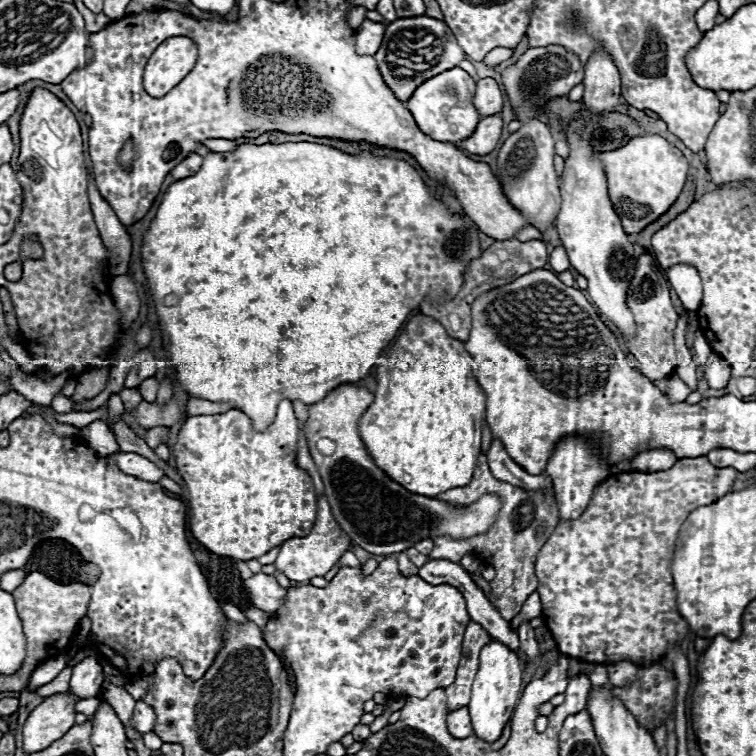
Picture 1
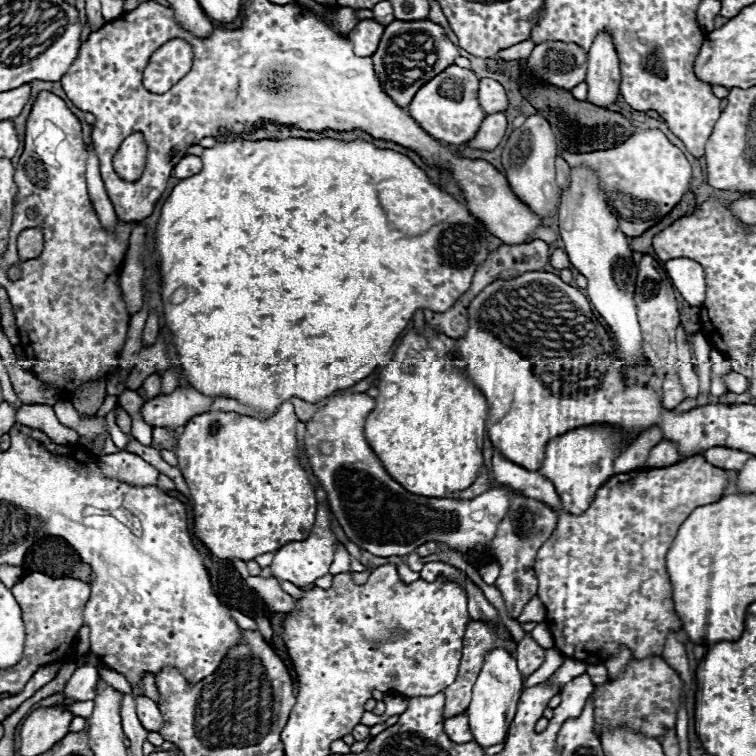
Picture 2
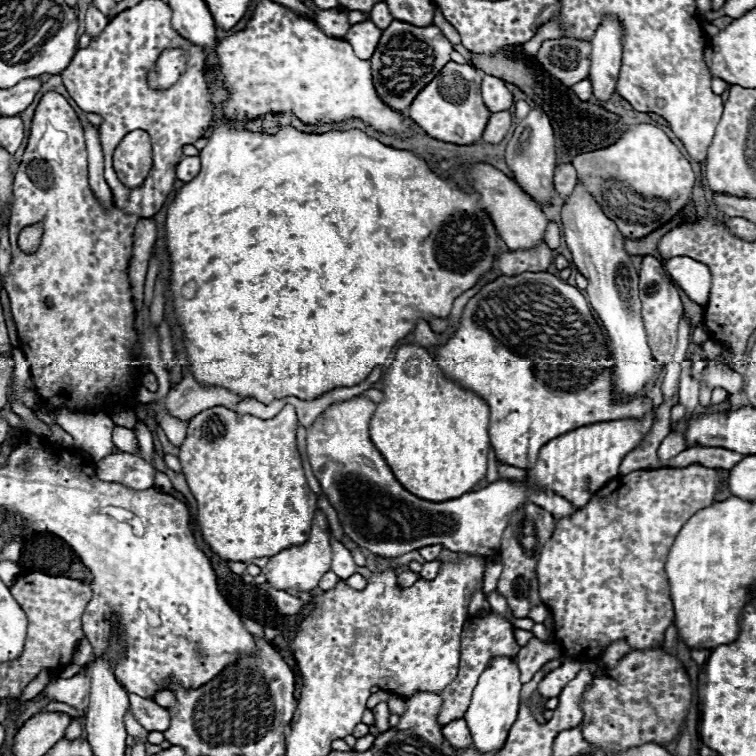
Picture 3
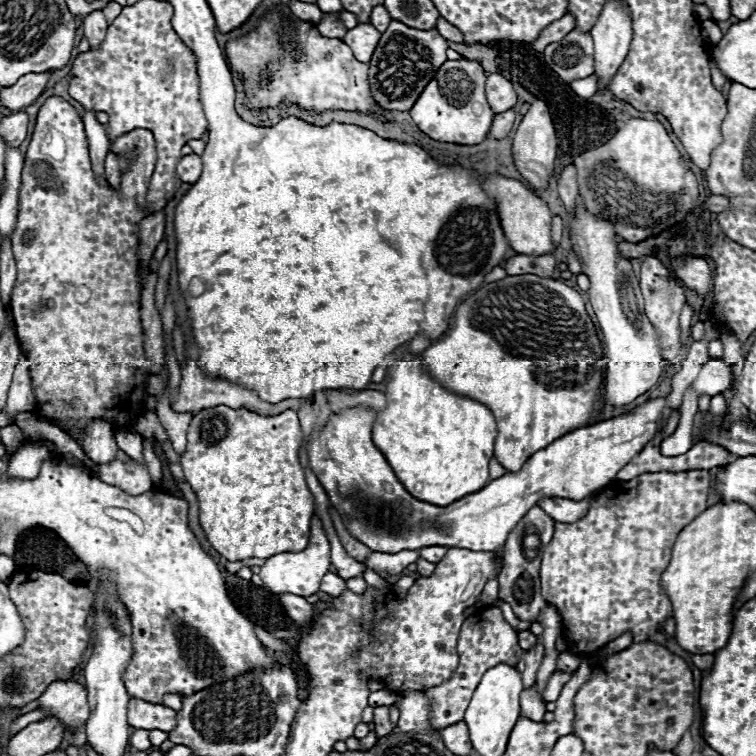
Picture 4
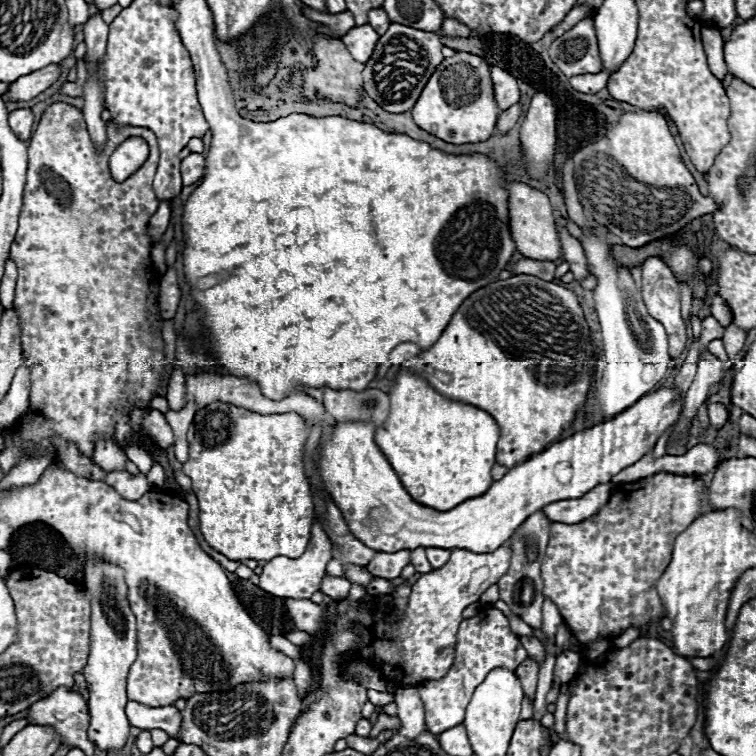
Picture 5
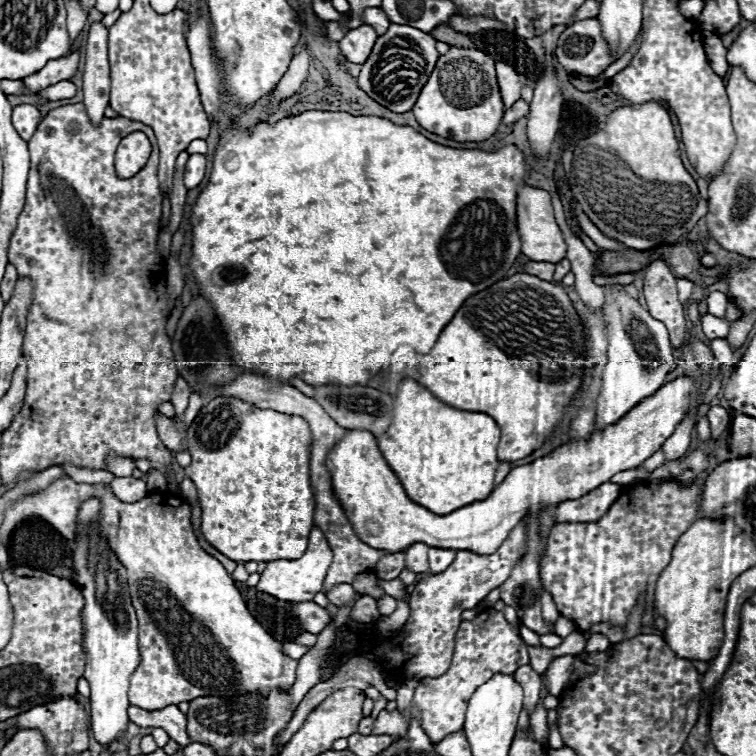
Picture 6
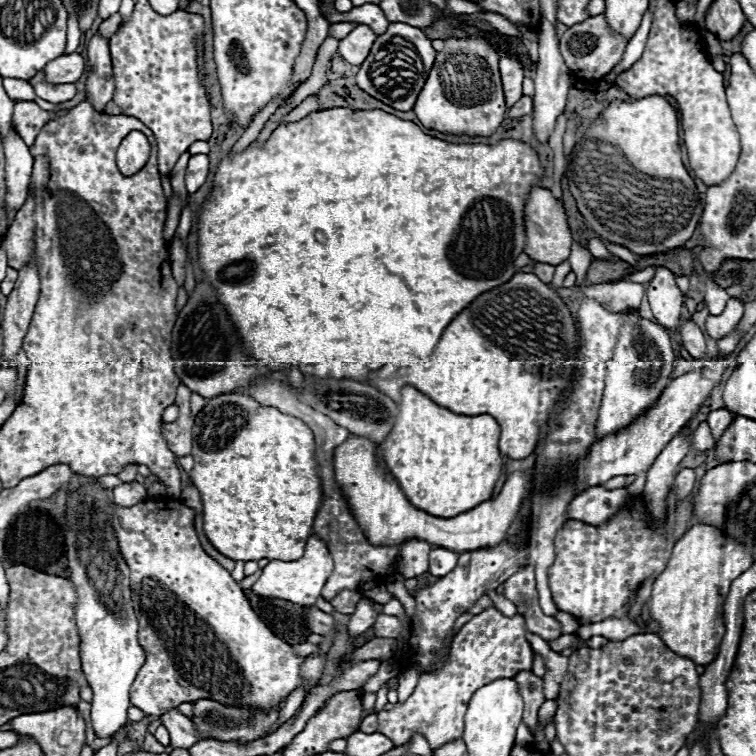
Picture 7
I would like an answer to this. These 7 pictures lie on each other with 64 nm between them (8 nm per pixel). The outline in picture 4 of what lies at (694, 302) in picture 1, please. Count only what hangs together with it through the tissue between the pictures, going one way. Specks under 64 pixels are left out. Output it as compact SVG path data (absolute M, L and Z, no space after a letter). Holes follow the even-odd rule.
M686 258L682 260L674 260L672 268L676 272L676 276L692 290L696 290L698 294L706 296L708 288L710 288L710 268L706 268L706 260L700 258Z

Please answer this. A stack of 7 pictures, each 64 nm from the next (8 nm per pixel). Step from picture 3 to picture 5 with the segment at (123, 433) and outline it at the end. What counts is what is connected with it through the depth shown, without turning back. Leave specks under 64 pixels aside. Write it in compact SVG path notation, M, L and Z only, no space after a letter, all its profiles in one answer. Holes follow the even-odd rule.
M136 444L126 446L124 452L126 452L126 456L140 468L140 472L144 472L144 474L146 474L146 472L152 468L152 464L154 464L154 460L150 458L150 454L144 452L144 450L142 450L140 446L136 446Z

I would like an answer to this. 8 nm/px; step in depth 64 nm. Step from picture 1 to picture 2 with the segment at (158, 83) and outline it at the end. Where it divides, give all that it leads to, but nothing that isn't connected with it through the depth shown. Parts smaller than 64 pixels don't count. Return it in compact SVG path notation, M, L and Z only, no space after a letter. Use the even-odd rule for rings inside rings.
M170 40L152 54L144 70L144 86L154 94L164 94L188 74L190 66L192 46L184 40Z

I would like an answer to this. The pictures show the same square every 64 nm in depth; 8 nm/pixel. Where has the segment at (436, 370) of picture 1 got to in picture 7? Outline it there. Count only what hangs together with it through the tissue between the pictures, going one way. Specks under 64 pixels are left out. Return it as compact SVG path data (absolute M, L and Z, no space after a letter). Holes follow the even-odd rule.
M404 386L396 424L388 434L388 438L380 444L380 450L386 458L390 474L398 480L404 496L410 500L412 506L432 516L454 518L456 514L462 514L464 510L472 510L472 506L478 506L480 502L492 498L494 486L502 474L502 464L504 464L498 452L498 438L500 438L500 426L492 416L454 414L434 404L428 396L424 396L416 388Z

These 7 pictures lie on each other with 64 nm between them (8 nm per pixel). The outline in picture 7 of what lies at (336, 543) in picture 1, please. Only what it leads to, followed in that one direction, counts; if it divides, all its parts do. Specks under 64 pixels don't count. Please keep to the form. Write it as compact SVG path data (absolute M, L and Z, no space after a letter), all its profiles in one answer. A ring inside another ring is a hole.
M310 536L304 556L296 562L282 562L282 560L270 560L264 568L260 578L254 582L252 592L264 598L278 598L278 600L288 600L300 606L314 606L320 590L324 588L324 582L330 578L334 570L334 562L332 556L326 548L326 544L318 538L318 536Z

